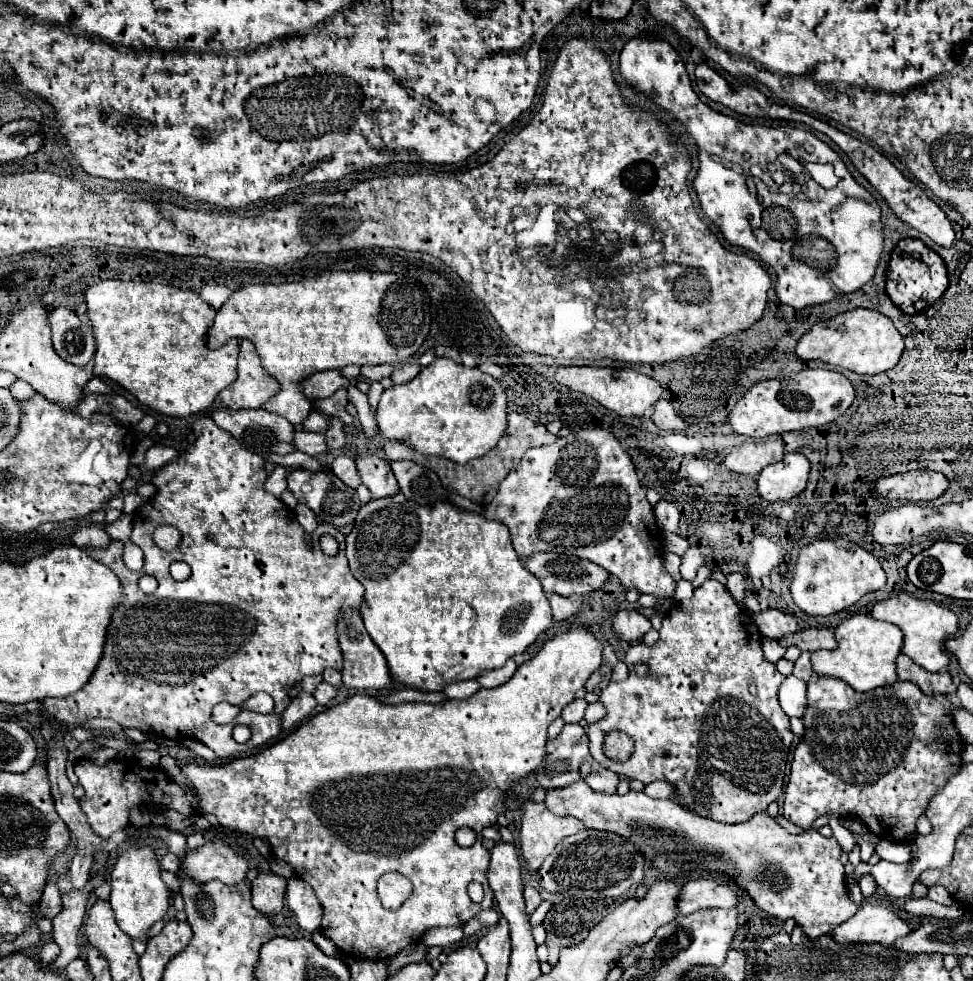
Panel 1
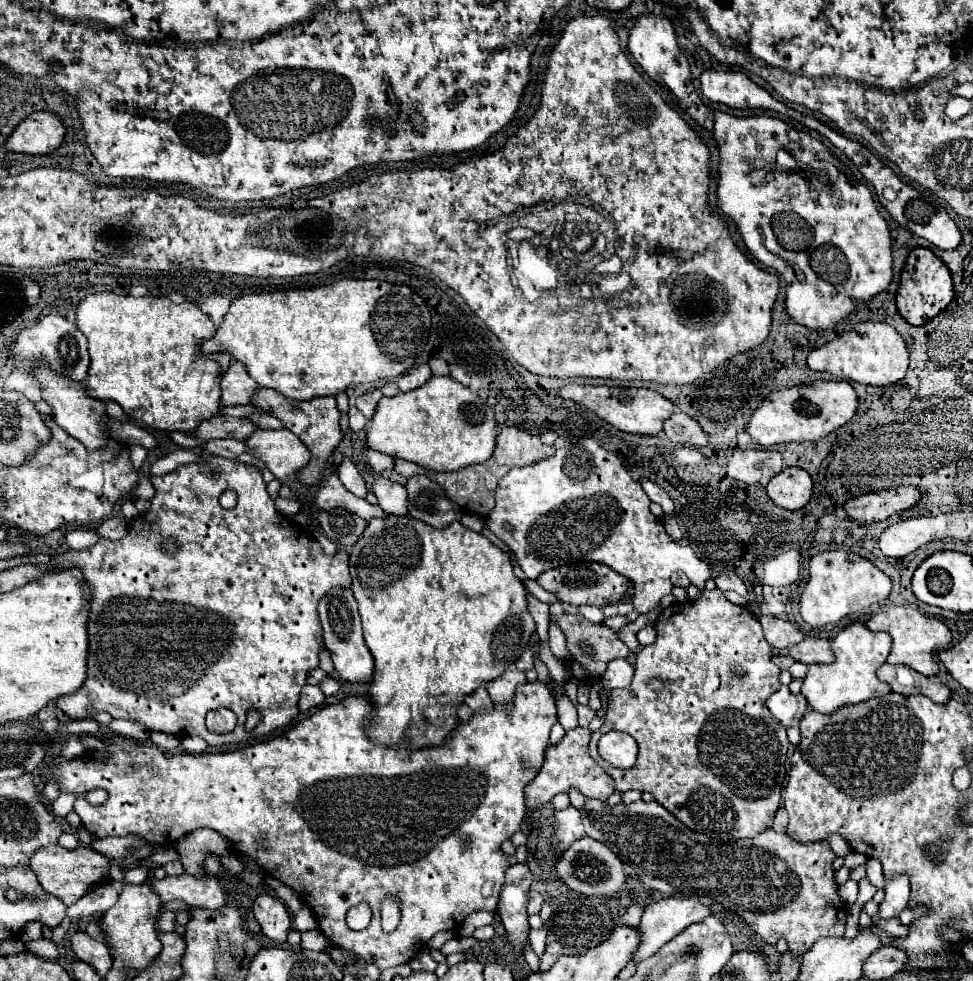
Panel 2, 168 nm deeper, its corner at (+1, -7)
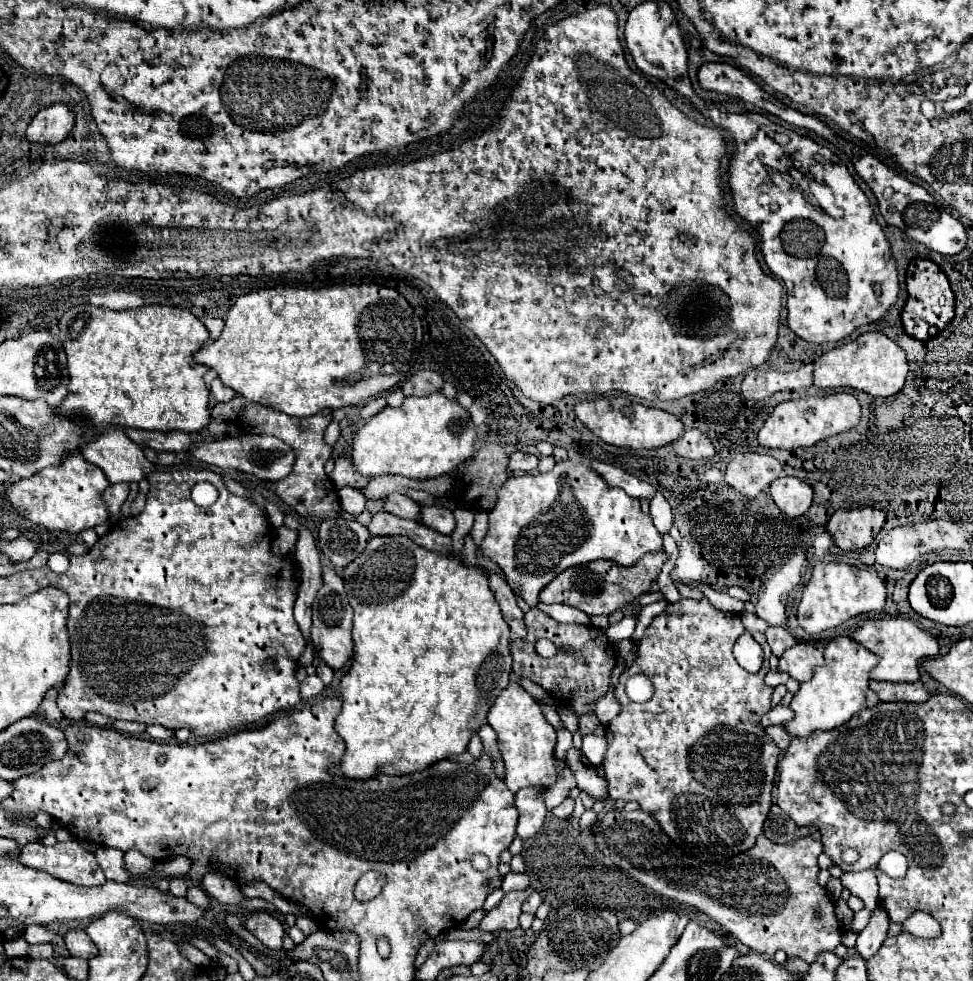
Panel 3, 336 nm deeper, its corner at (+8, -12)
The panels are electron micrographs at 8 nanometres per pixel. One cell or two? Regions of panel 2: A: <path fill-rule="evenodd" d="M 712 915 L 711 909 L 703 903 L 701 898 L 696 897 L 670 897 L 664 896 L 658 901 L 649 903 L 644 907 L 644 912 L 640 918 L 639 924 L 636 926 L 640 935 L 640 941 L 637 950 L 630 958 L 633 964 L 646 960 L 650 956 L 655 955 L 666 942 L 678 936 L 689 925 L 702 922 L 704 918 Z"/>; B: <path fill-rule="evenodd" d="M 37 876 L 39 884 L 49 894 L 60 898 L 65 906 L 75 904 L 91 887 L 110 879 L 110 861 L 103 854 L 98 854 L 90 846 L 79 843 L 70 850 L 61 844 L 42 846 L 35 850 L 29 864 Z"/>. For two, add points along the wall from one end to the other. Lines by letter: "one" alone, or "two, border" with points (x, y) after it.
A: one
B: one

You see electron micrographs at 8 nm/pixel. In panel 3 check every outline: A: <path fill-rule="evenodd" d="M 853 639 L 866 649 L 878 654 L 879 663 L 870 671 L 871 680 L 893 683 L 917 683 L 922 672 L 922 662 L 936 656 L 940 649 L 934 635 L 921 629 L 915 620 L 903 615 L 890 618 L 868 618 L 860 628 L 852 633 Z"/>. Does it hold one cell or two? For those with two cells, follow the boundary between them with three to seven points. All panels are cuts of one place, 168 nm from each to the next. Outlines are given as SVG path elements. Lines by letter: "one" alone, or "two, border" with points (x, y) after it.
A: one

